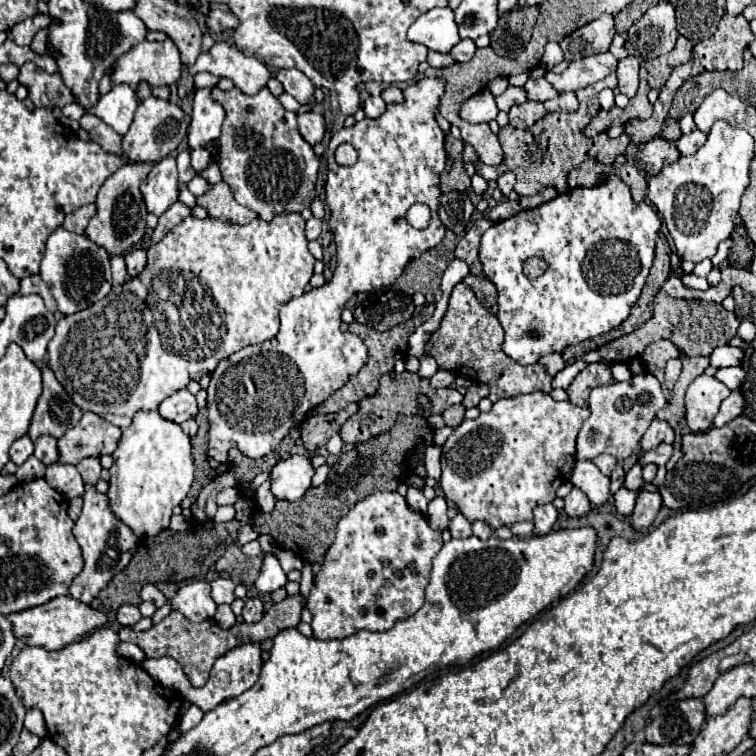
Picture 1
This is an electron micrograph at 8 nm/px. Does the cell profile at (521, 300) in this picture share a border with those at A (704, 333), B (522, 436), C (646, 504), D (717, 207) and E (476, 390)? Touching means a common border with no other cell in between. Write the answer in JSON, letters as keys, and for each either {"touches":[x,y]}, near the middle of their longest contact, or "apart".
{"A":{"touches":[548,354]},"B":"apart","C":"apart","D":{"touches":[660,219]},"E":"apart"}

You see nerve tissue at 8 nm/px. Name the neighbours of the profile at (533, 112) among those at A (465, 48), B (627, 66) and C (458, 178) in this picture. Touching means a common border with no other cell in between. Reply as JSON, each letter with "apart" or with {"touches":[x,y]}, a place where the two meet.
{"A":"apart","B":"apart","C":"apart"}

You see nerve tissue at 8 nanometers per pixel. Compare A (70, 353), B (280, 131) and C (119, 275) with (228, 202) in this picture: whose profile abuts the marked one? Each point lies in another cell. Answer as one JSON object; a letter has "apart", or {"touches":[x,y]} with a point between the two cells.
{"A":{"touches":[231,221]},"B":{"touches":[237,201]},"C":"apart"}

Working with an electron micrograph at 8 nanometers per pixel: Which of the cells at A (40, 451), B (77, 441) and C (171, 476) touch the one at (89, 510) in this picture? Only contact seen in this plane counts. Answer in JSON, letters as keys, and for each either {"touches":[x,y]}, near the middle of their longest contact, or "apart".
{"A":"apart","B":"apart","C":{"touches":[120,518]}}

